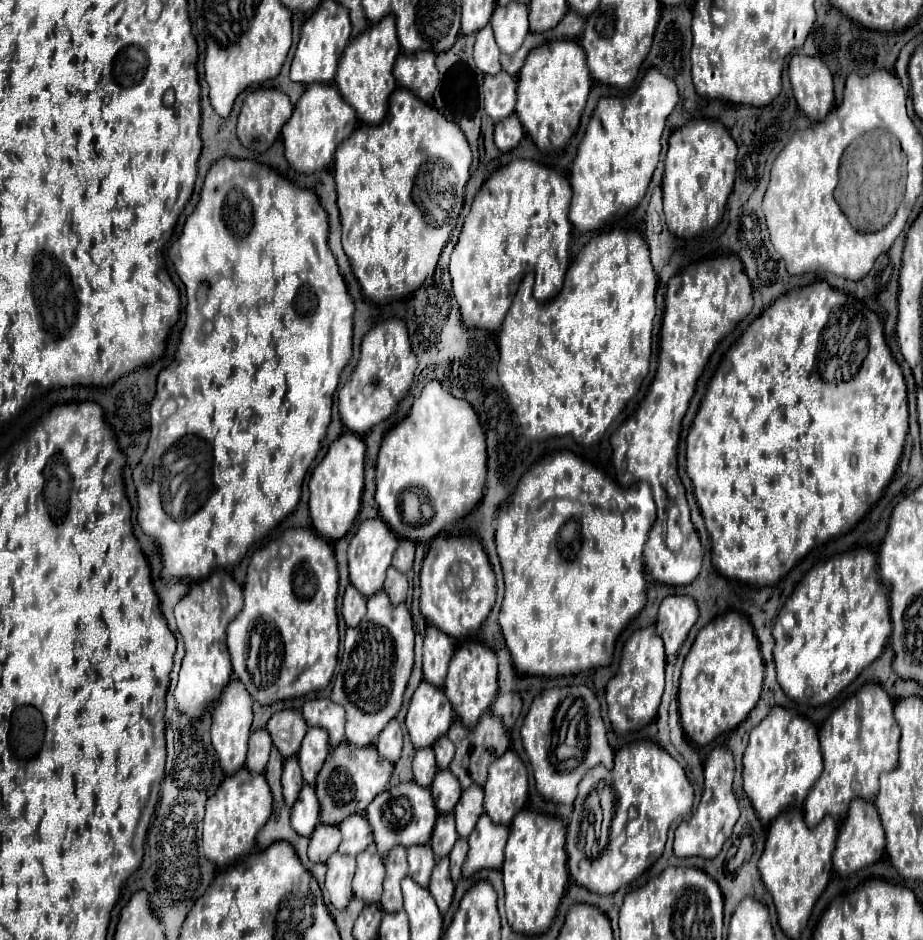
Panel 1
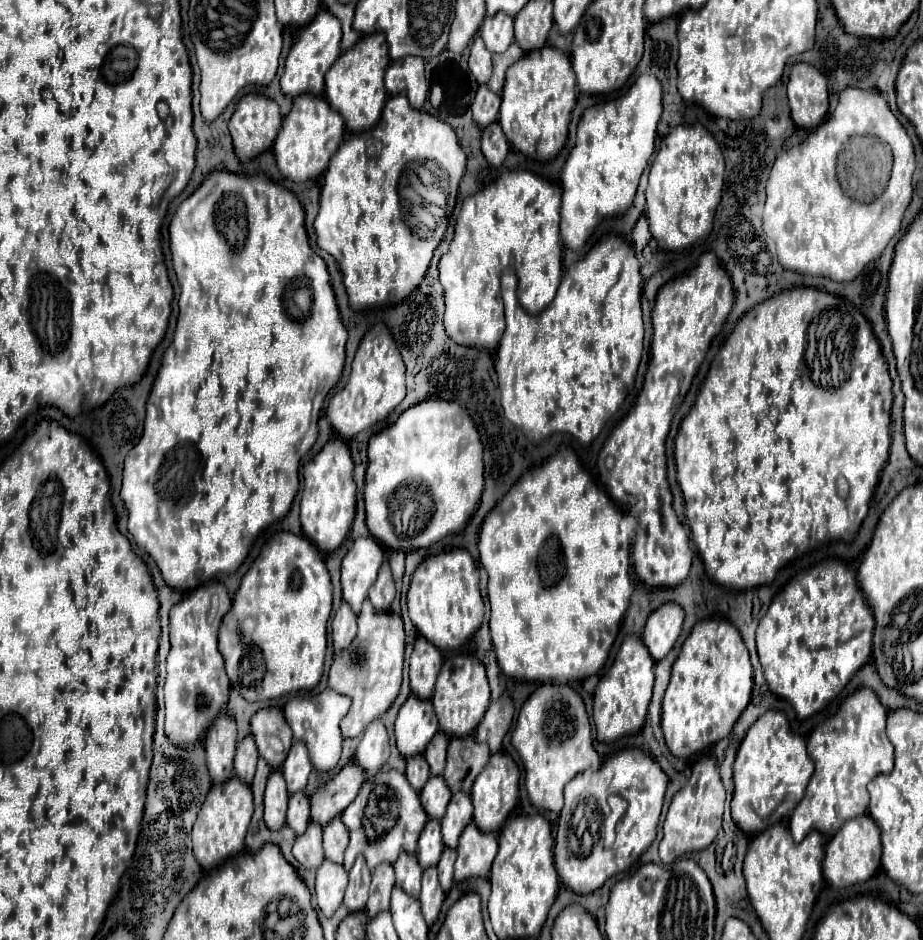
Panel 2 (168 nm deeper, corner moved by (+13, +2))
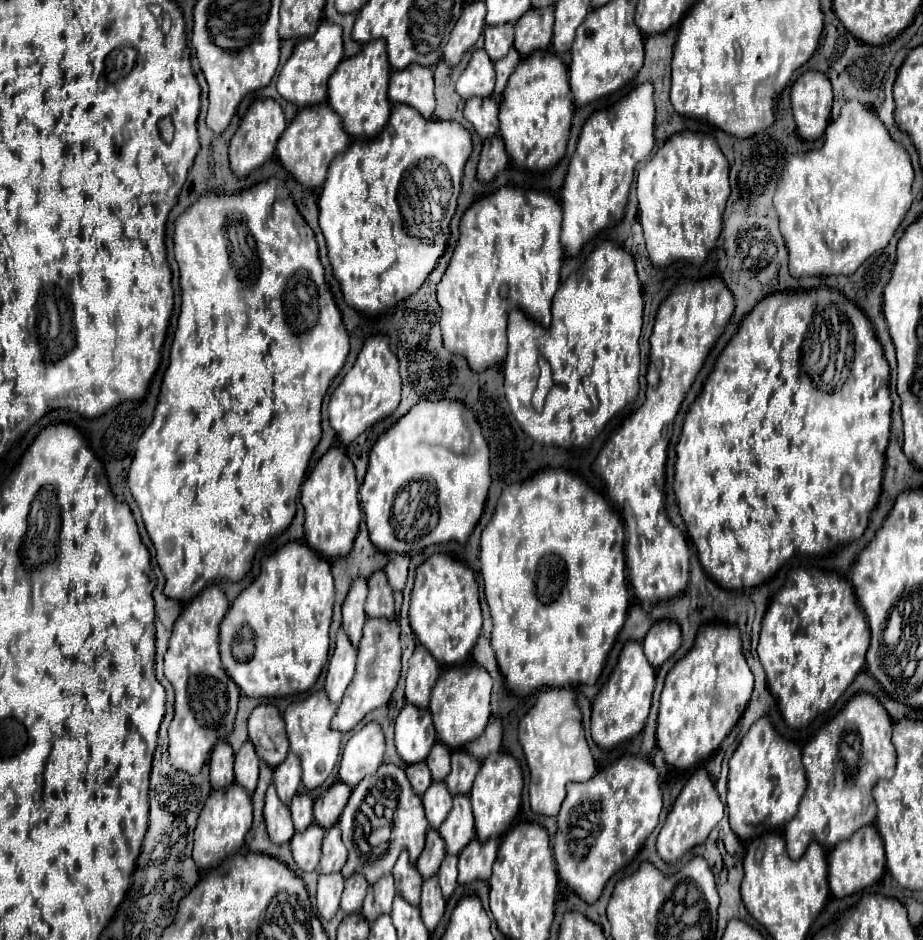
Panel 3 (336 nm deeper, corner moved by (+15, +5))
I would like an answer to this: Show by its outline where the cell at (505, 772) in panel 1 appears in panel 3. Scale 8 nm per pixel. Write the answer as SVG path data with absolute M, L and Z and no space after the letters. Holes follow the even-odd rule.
M497 752L483 760L483 766L477 772L477 778L471 790L475 832L481 842L485 842L487 838L501 838L511 828L513 818L519 812L521 790L523 790L523 774L517 760L511 754Z

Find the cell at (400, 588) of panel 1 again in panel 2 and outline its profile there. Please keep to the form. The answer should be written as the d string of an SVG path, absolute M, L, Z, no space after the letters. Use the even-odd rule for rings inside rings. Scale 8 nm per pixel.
M387 559L383 561L379 569L377 581L369 589L369 599L377 611L387 611L391 607L391 601L395 599L395 583L393 583Z

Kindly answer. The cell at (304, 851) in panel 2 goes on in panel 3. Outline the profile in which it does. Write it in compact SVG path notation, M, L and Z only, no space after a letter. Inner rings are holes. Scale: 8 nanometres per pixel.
M311 824L305 832L297 832L291 838L289 844L291 844L293 858L303 872L313 872L319 868L323 836L325 836L325 830L317 824Z

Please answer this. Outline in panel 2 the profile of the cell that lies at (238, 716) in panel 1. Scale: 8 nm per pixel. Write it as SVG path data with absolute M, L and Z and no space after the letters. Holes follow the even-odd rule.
M225 713L219 717L219 723L207 731L205 751L207 751L207 767L211 771L213 783L223 783L233 777L233 757L235 757L237 729L235 721Z

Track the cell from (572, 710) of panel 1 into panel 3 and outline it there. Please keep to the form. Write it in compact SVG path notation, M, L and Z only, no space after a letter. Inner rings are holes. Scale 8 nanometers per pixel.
M541 688L535 704L521 718L517 728L519 744L523 746L527 766L529 766L529 796L531 810L547 816L557 816L563 800L567 782L587 782L597 764L583 732L581 710L577 710L577 700L571 688ZM569 720L577 720L577 726L565 726Z

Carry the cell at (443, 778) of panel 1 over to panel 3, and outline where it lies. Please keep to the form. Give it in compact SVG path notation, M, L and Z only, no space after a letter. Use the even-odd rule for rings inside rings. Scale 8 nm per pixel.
M431 782L429 790L421 798L429 826L439 828L451 810L451 792L445 788L443 782Z

